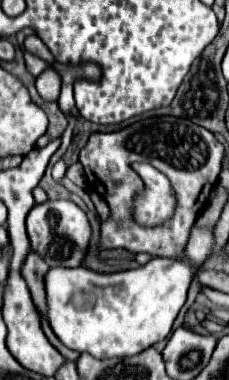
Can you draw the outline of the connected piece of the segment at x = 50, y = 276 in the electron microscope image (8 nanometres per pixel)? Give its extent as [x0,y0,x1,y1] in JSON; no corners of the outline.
[45,226,213,358]

